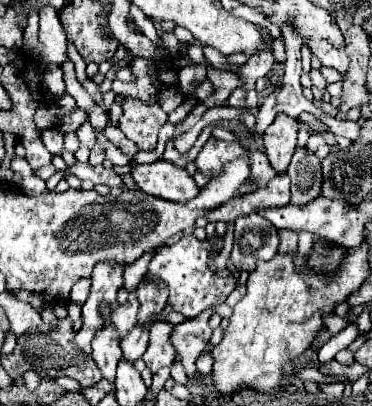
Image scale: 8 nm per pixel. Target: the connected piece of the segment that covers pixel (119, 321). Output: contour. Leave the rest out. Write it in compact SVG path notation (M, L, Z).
M129 295L127 303L119 305L115 309L115 315L111 315L111 323L113 327L117 329L119 337L123 339L133 327L135 327L135 319L137 319L137 309L139 309L139 301L137 301L137 295Z

